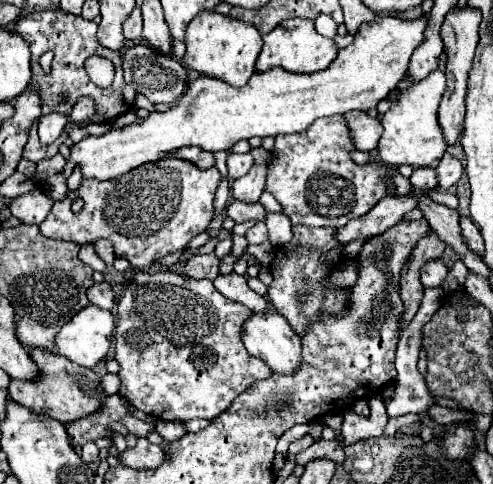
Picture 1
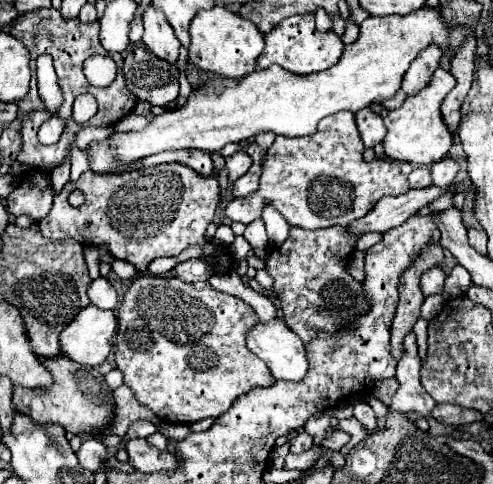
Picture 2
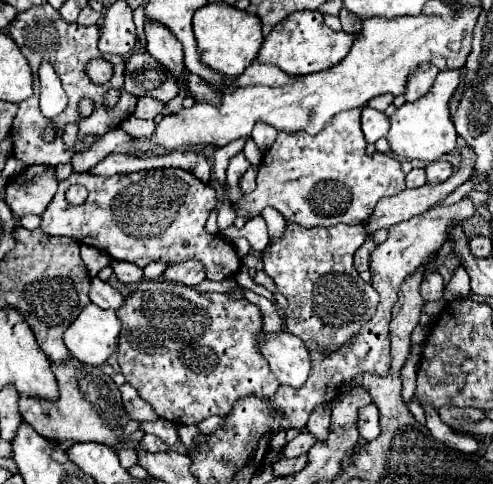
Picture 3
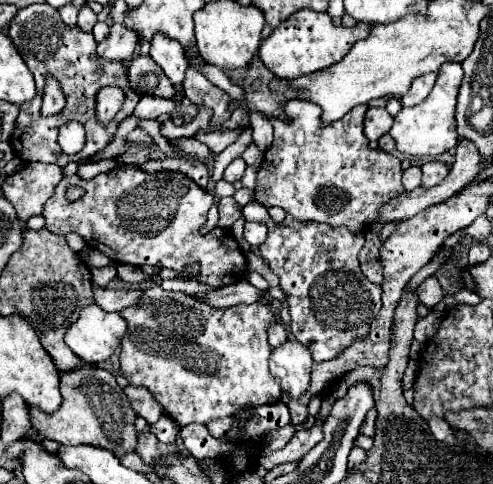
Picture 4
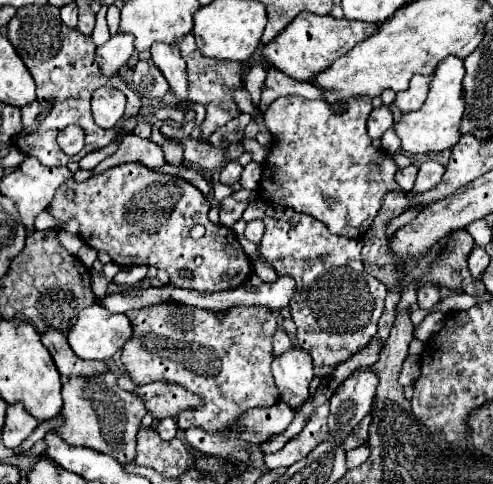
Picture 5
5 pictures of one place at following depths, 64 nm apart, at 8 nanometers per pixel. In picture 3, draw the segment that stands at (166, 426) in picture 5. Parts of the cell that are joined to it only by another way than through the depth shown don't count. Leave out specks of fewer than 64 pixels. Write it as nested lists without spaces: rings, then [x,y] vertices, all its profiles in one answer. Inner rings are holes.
[[[158,418],[156,422],[144,422],[140,426],[140,430],[146,432],[146,434],[156,434],[166,446],[174,446],[178,442],[178,430],[176,430],[176,426],[172,426],[164,418]]]

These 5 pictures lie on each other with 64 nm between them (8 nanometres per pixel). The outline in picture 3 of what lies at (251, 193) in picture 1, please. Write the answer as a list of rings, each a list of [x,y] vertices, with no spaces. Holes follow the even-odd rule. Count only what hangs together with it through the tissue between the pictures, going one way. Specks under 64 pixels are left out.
[[[250,166],[246,174],[240,178],[240,188],[242,192],[252,192],[256,188],[256,166]]]

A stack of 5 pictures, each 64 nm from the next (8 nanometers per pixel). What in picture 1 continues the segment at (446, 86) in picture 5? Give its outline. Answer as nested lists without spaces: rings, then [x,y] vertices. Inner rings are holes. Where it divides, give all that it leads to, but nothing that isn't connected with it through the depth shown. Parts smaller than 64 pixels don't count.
[[[434,70],[424,84],[416,84],[416,88],[408,88],[408,92],[400,92],[398,102],[382,116],[384,134],[378,142],[378,156],[386,166],[434,166],[446,152],[448,144],[444,140],[442,128],[438,124],[438,104],[446,90],[446,74],[442,70]]]

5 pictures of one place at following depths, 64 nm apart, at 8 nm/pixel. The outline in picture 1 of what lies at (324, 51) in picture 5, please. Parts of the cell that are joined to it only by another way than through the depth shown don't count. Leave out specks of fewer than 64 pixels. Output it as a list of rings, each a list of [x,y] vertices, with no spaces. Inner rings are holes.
[[[292,18],[292,20],[284,20],[282,24],[278,24],[272,32],[262,36],[264,40],[264,48],[256,60],[256,70],[264,72],[270,70],[274,66],[280,66],[288,72],[298,72],[298,74],[312,74],[312,72],[320,72],[326,70],[336,54],[336,42],[332,38],[324,38],[316,32],[314,22],[308,18]]]

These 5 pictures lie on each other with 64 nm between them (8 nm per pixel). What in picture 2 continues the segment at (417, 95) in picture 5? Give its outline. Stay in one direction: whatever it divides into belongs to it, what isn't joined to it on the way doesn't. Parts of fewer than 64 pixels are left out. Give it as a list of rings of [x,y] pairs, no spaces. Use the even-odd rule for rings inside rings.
[[[428,48],[424,52],[420,52],[420,56],[410,64],[404,80],[402,80],[402,90],[412,96],[416,92],[420,92],[422,88],[428,86],[428,82],[432,80],[432,74],[436,72],[440,62],[440,50],[438,48]]]

